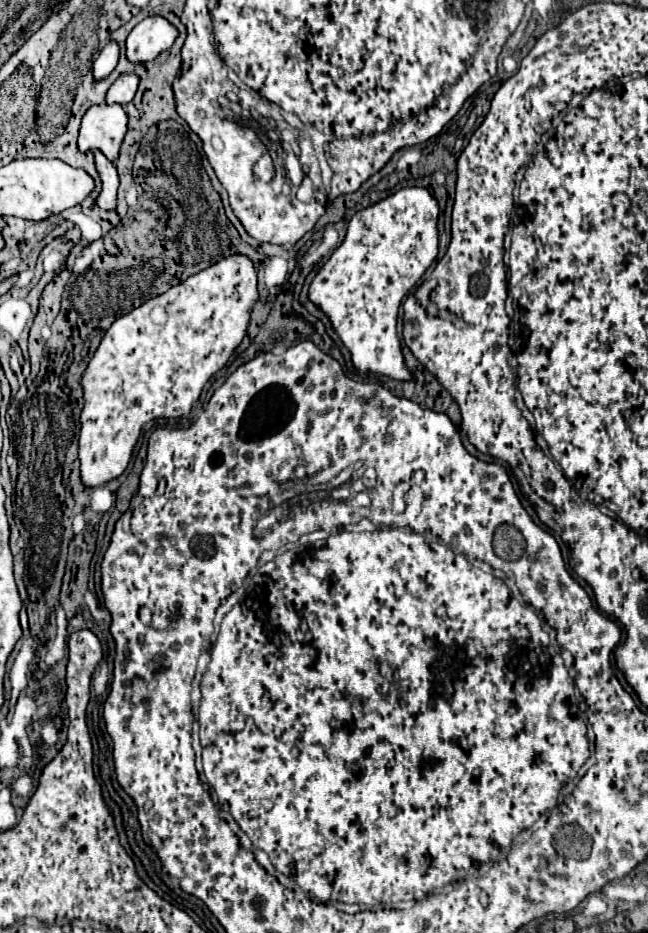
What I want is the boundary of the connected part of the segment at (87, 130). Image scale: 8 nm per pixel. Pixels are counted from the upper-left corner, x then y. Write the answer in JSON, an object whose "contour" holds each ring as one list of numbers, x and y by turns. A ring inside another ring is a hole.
{"contour":[[93,104,81,122,79,150,99,148,109,160,115,160,127,132,127,114,119,104]]}

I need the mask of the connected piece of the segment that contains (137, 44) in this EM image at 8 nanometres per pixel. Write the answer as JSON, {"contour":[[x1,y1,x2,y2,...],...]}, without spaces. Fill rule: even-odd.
{"contour":[[149,16,139,22,127,36,127,58,131,62,155,60,161,50,173,46,179,30,163,16]]}

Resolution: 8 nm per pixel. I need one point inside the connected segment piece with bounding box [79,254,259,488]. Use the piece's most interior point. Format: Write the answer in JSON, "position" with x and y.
{"position":[152,363]}

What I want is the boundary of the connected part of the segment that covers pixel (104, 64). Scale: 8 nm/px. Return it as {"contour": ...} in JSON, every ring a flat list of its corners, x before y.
{"contour":[[111,40,111,42,107,42,107,46,99,52,99,56,97,56,95,64,93,64,93,76,95,76,97,80,107,78,107,76,115,70,117,60,119,60,119,46,117,46,117,42]]}

